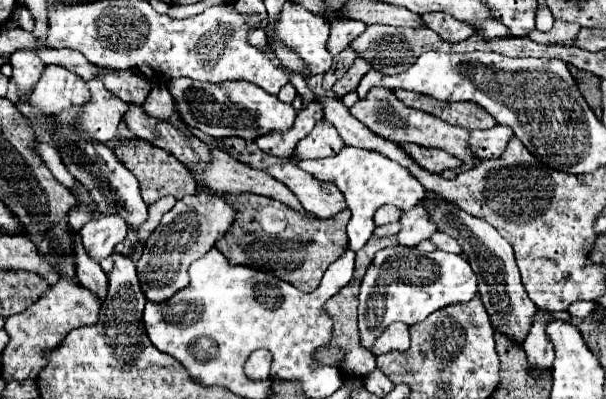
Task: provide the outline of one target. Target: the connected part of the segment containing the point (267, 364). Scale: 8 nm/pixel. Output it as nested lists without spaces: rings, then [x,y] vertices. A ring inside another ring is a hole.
[[[267,349],[253,351],[245,363],[245,373],[253,381],[269,379],[269,369],[271,369],[271,353]]]

